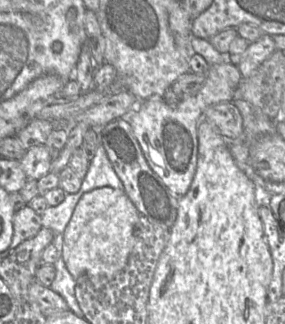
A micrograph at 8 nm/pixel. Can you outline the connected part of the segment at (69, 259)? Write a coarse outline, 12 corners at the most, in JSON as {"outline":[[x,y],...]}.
{"outline":[[125,192],[83,194],[62,234],[73,278],[102,288],[127,264],[140,213]]}

